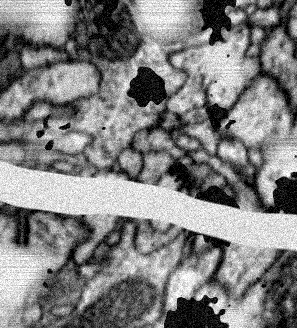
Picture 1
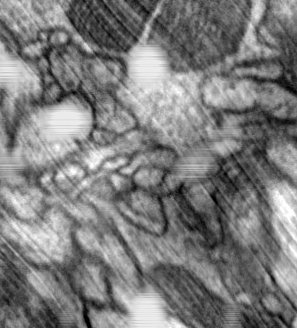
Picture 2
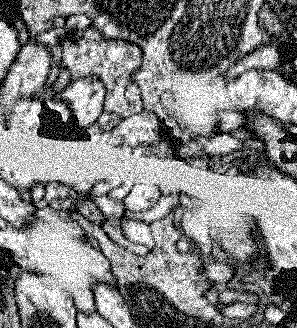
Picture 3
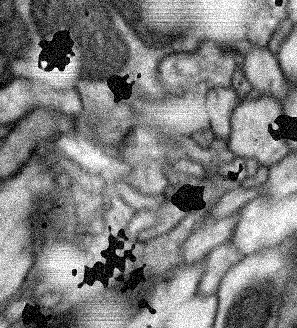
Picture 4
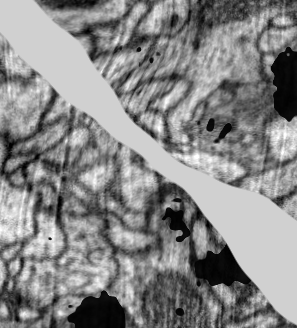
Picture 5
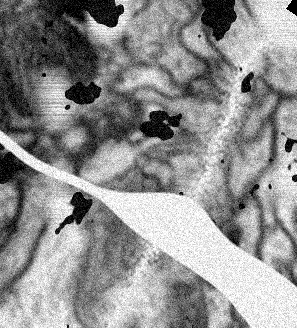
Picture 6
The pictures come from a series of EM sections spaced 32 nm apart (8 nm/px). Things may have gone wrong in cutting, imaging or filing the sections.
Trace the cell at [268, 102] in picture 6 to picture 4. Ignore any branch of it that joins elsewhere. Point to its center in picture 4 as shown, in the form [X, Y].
[231, 202]

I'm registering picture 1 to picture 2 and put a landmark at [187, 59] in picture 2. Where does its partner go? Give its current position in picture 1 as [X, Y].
[105, 49]

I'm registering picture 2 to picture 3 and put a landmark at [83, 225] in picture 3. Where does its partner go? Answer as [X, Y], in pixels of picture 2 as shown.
[93, 202]

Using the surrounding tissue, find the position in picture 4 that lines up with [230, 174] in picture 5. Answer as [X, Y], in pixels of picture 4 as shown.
[70, 138]

